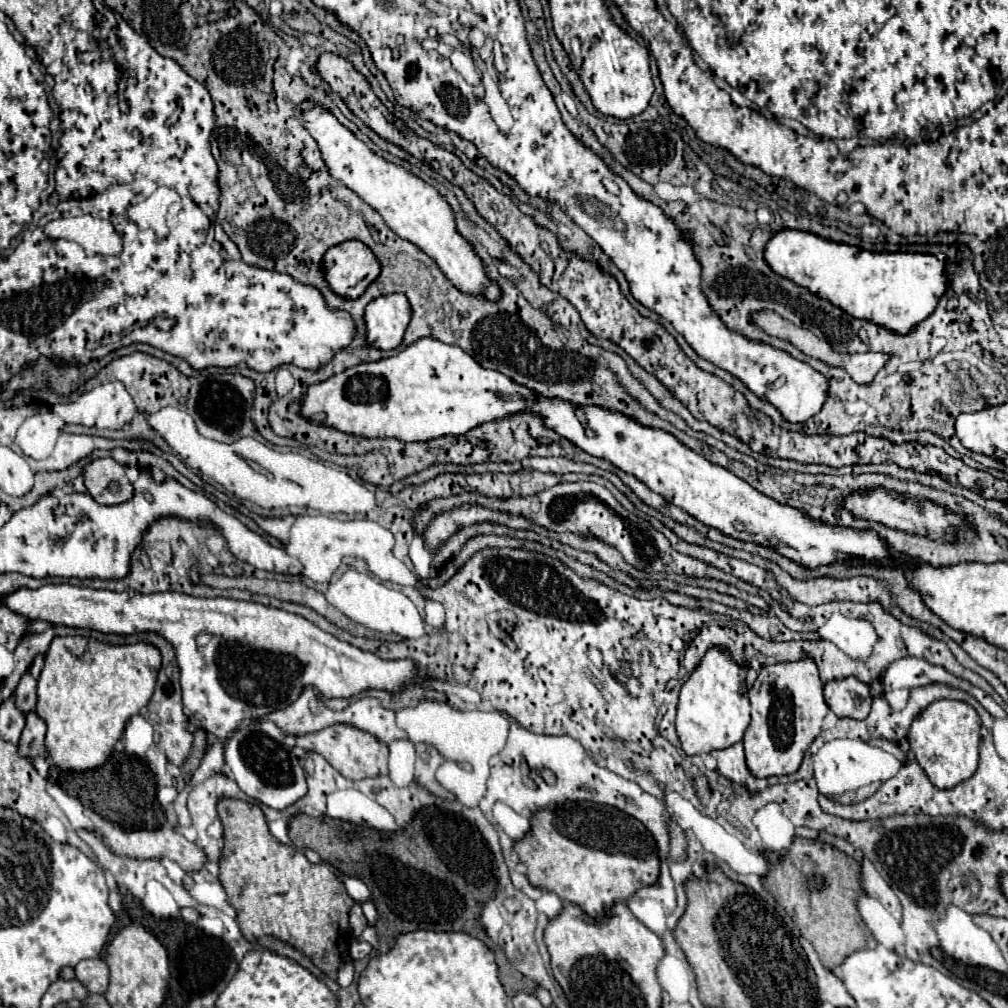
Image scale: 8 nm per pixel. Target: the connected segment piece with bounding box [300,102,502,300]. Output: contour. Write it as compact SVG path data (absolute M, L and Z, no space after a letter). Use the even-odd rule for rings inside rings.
M312 102L300 106L300 118L316 138L322 160L326 162L334 180L356 192L366 204L370 204L400 238L412 242L422 252L438 262L448 280L466 294L480 294L488 300L498 300L500 288L484 272L484 264L472 250L472 246L456 232L454 214L448 202L438 190L404 168L376 156L364 142L360 142L350 130L346 130L330 112L316 108Z

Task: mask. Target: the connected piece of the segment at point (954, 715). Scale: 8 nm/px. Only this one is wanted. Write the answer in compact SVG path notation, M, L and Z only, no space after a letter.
M956 700L932 702L912 722L908 740L916 762L922 766L928 780L940 790L954 788L956 784L968 780L978 768L980 718L976 710L964 702L956 702Z

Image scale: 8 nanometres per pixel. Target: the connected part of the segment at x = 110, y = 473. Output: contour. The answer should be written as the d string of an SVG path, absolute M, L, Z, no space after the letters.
M112 458L92 460L84 470L84 484L90 496L104 506L122 504L134 494L124 466Z

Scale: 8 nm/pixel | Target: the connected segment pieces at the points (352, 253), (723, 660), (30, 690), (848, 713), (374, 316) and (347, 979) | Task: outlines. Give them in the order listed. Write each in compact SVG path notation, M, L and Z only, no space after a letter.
M348 240L326 250L326 256L322 256L322 272L334 294L354 300L378 278L380 264L366 244Z
M720 648L708 650L702 664L680 690L676 734L688 756L722 750L742 740L750 724L750 702L742 668Z
M24 674L16 688L16 704L22 714L28 714L36 708L36 680L30 674Z
M856 678L834 680L824 686L824 700L838 718L864 720L870 712L870 686Z
M386 294L370 300L364 310L366 344L392 350L402 342L410 322L410 304L404 294Z
M342 962L340 970L338 970L338 984L342 988L346 988L350 982L352 982L352 974L354 974L354 968L350 962Z

